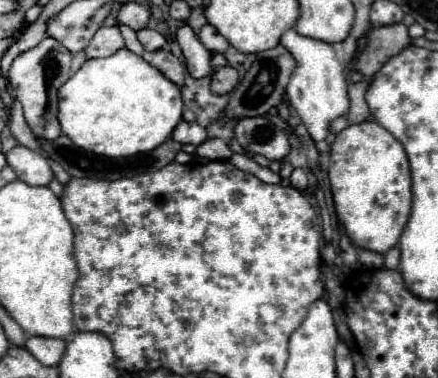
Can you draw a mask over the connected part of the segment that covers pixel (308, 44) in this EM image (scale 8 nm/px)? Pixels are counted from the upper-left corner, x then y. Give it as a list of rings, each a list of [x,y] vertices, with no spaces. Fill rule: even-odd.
[[[288,29],[280,43],[290,51],[290,55],[296,61],[296,69],[290,77],[290,83],[286,87],[290,105],[298,111],[304,125],[308,127],[312,139],[316,141],[316,147],[320,153],[328,151],[328,123],[336,117],[346,115],[348,111],[348,93],[346,93],[346,73],[342,63],[336,59],[336,51],[330,43],[310,39],[300,35],[294,29]]]

